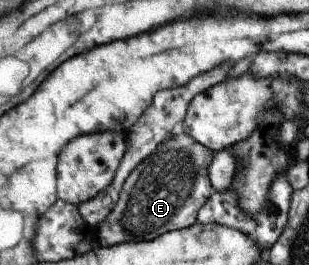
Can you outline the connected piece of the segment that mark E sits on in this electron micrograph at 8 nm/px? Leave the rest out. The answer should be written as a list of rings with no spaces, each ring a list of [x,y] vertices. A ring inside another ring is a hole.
[[[188,134],[169,135],[150,156],[139,162],[122,184],[110,214],[97,224],[97,246],[111,247],[122,242],[149,241],[166,232],[196,222],[199,208],[213,193],[207,168],[212,152]]]

